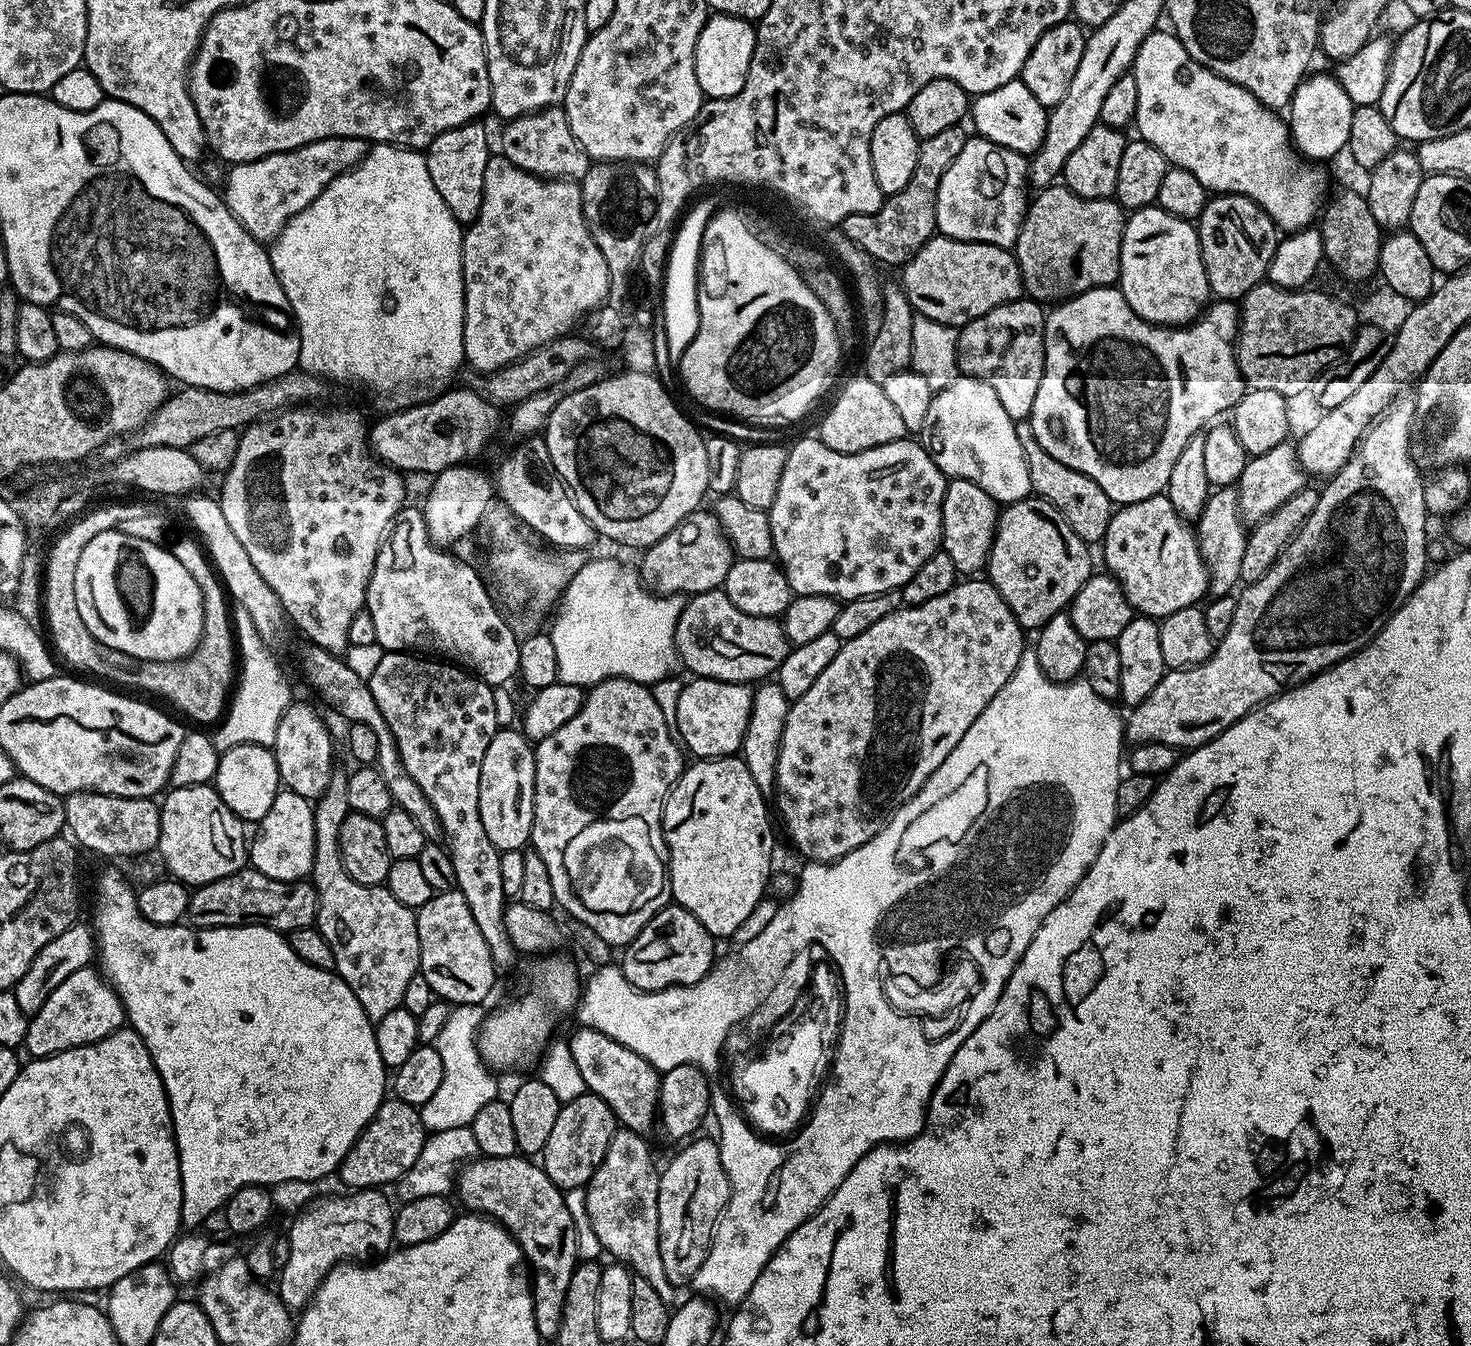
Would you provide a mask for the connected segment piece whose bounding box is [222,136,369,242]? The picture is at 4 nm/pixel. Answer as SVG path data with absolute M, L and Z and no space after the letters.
M331 136L318 142L310 142L306 146L289 152L263 156L261 160L252 160L249 164L231 165L227 169L229 171L228 181L225 182L224 188L222 187L222 199L225 206L234 214L236 221L254 239L271 242L280 235L280 231L286 226L286 222L291 216L296 216L302 210L306 210L306 206L310 206L310 202L314 202L314 198L318 198L318 194L322 194L322 190L326 190L326 186L331 180L338 178L349 168L354 168L357 164L362 163L368 150L369 145L365 141L353 136Z

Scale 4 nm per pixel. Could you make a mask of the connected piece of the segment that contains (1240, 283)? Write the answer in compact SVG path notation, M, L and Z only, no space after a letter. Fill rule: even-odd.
M1213 195L1202 210L1198 231L1206 278L1216 300L1239 302L1254 286L1265 283L1281 237L1276 223L1249 196Z

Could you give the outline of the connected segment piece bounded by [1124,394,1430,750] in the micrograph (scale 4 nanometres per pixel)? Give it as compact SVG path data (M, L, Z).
M1401 394L1391 406L1384 409L1379 419L1364 433L1363 440L1360 441L1347 464L1344 464L1342 470L1338 470L1336 475L1325 483L1328 485L1320 492L1318 506L1314 506L1314 514L1306 518L1306 522L1300 527L1299 534L1282 550L1274 566L1270 566L1270 570L1266 570L1266 574L1258 578L1258 582L1243 585L1244 593L1236 596L1234 622L1230 622L1230 630L1226 630L1226 634L1219 637L1211 658L1201 664L1194 664L1191 668L1165 671L1162 682L1158 682L1158 686L1150 690L1148 697L1129 711L1132 713L1126 716L1124 734L1133 745L1162 742L1177 750L1191 750L1199 744L1210 742L1215 736L1234 726L1234 722L1238 722L1252 709L1259 708L1260 705L1273 700L1290 688L1305 684L1319 672L1325 672L1327 668L1333 668L1338 662L1350 658L1356 652L1361 652L1383 630L1384 623L1411 598L1412 591L1419 586L1426 575L1424 567L1428 564L1427 528L1428 520L1430 521L1430 513L1424 501L1425 481L1420 480L1421 469L1417 468L1412 460L1412 423L1415 409L1415 399L1411 395Z

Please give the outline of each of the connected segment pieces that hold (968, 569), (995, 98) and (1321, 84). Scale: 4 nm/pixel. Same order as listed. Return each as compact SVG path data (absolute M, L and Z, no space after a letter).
M948 480L948 489L942 502L942 550L950 554L957 573L976 574L988 562L988 551L992 548L992 537L996 535L998 501L982 486L969 480Z
M1020 78L1006 82L1006 86L998 86L998 90L975 97L970 104L971 120L975 131L985 140L1021 154L1037 152L1044 145L1048 129L1048 112Z
M1310 74L1301 81L1292 95L1288 107L1289 135L1297 153L1312 162L1324 162L1342 152L1348 145L1351 119L1355 108L1336 77L1326 74Z

